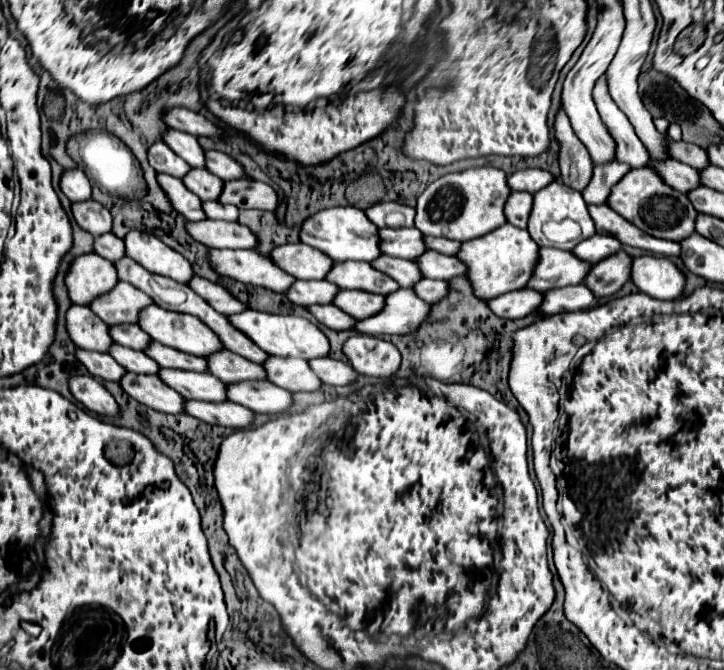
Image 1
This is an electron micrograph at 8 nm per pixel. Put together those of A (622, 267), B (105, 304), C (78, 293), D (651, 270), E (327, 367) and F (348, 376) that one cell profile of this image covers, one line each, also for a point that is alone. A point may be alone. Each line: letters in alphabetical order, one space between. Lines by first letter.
A
B
C
D
E F

